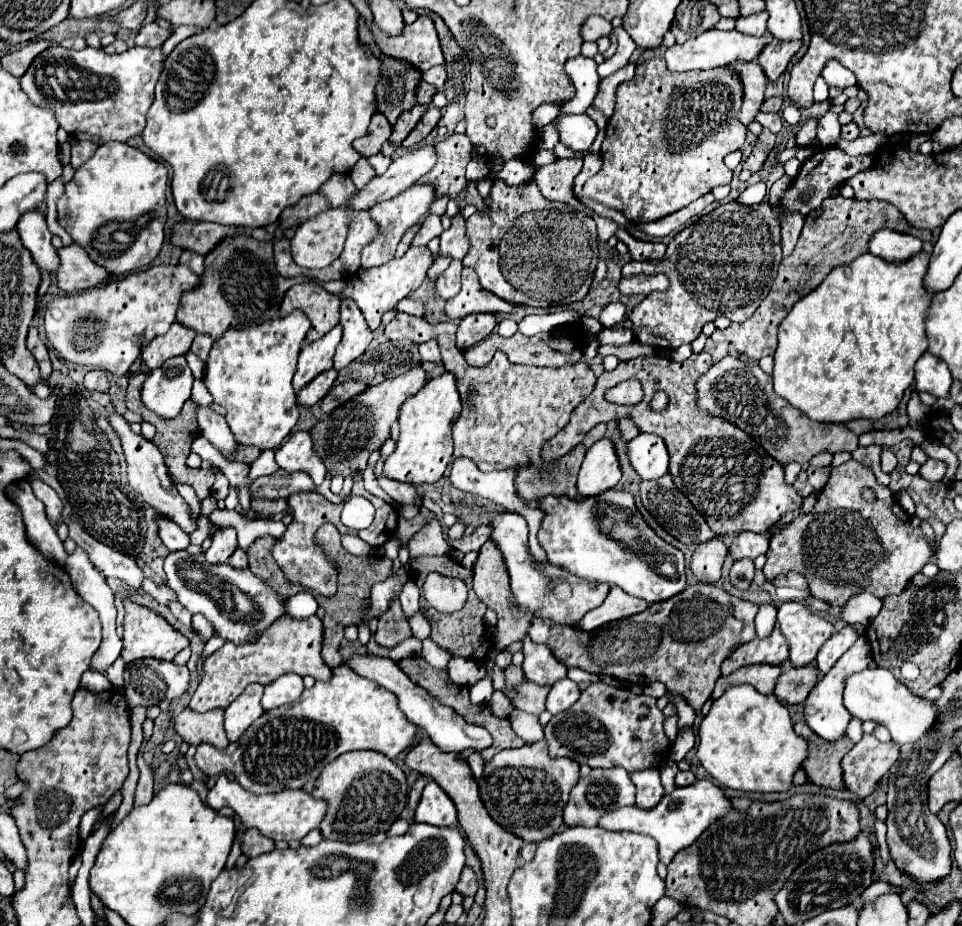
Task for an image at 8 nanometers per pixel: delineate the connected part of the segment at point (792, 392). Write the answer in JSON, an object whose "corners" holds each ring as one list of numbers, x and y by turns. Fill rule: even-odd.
{"corners":[[920,252,916,254,912,260,908,260,908,264,904,266,896,266,896,264,888,264,884,260,880,260,878,256,872,254,864,254,860,258,856,258,852,264,848,266,838,266,834,268,826,280,812,290,810,294,806,294,804,298,800,298,794,308,790,310,790,314,784,318,784,322,780,324,780,332,778,332,778,348,774,354,774,370,772,370,772,378,774,378,774,392,782,398,786,398,794,408,802,410,810,420,814,422,850,422,856,418,868,418,868,420,878,420,890,412,894,412,906,392,906,388,914,382,914,364,916,360,926,352,926,334,924,334,924,316,928,310,928,304,932,300,932,294,928,294,922,286,922,278,928,266,930,254]]}

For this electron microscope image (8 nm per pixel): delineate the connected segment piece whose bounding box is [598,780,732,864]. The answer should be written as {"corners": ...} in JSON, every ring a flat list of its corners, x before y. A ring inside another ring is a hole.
{"corners":[[696,780,690,786,676,788,674,792,664,794,664,798,650,810,642,810,638,806,626,806,616,812,608,812,600,818,598,826,612,832,632,830,638,834,652,836,660,844,660,862,670,864,670,860,680,848,692,844,696,836,700,836,700,832,704,832,704,828,712,824,712,820,718,820,728,810,732,810,732,806,718,786,714,786,710,780]]}

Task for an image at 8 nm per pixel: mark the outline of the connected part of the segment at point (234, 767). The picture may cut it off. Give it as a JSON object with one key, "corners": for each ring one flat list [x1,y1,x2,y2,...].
{"corners":[[342,664,332,668,328,682,320,680,310,690,304,690,300,700,264,712,238,742,228,744,224,750,200,744,196,764,206,776,232,772,236,782,254,794,296,790,308,780,316,780,326,764,352,750,376,750,396,758,412,744,416,730,400,712,392,692,384,692,384,688]]}

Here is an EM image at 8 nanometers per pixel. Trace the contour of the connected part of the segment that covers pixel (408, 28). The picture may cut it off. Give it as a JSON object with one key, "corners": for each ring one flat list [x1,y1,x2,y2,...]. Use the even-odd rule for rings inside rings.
{"corners":[[426,14,418,16,416,22,412,24,406,24,402,34,396,34,396,36,386,34,374,22,368,22,368,28,374,34,376,46,386,56,408,60,412,66,420,68,420,72,432,66,444,64,444,56,440,50,434,22]]}

